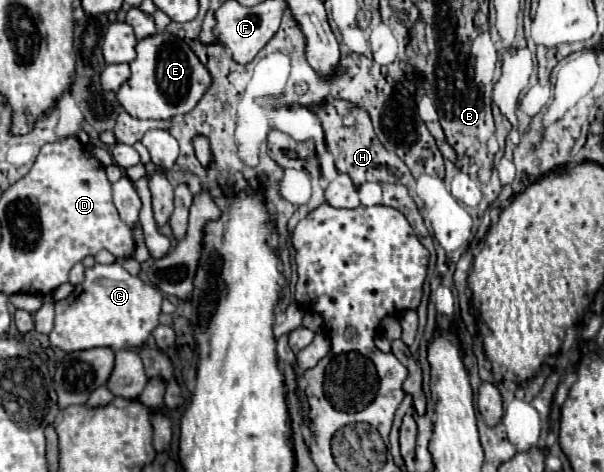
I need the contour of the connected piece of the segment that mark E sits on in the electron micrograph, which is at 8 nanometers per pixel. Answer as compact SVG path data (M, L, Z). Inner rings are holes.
M158 32L138 40L136 60L130 62L132 76L116 92L122 108L140 120L170 120L190 112L212 84L208 68L198 60L192 48L170 32Z

